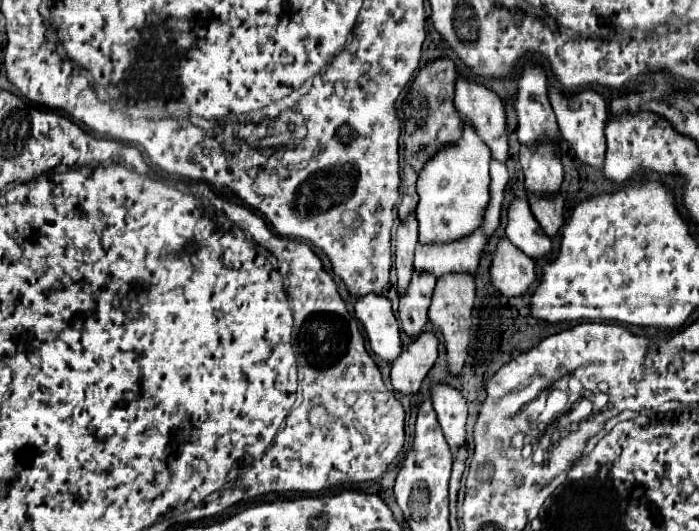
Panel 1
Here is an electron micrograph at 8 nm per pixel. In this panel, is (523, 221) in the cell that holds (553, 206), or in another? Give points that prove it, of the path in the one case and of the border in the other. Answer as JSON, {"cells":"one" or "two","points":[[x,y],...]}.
{"cells":"two","points":[[529,199],[533,216],[542,226],[544,233],[552,240]]}

